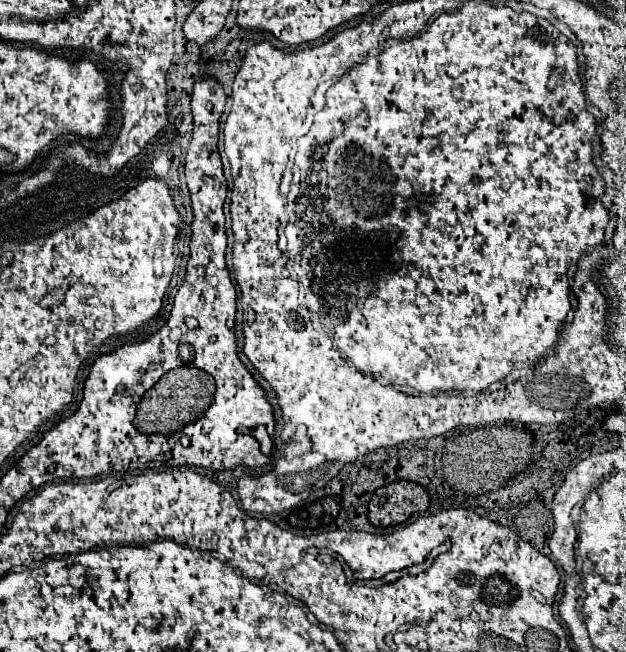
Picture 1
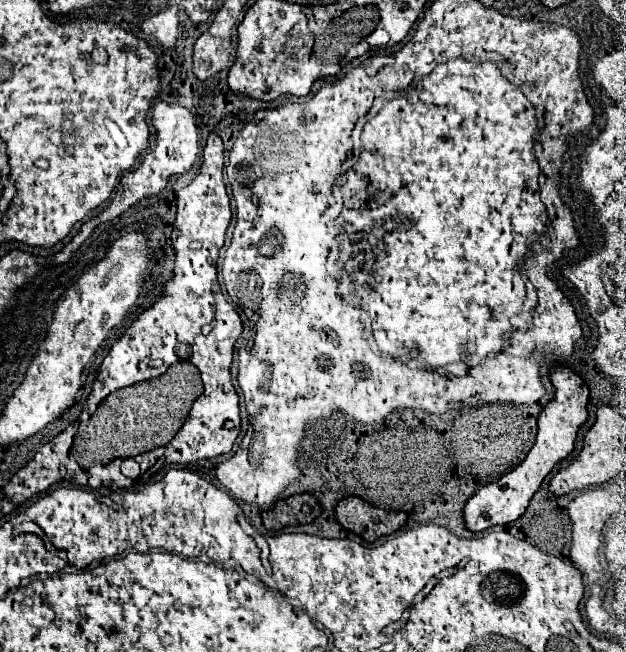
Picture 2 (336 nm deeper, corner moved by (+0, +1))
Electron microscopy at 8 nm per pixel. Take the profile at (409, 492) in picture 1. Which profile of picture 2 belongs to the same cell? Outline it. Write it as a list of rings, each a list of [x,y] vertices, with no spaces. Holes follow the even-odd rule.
[[[350,496],[338,502],[336,518],[342,528],[362,536],[362,540],[366,542],[374,542],[376,538],[394,534],[398,528],[402,528],[408,520],[408,514],[396,510],[382,510],[364,502],[362,498]]]

